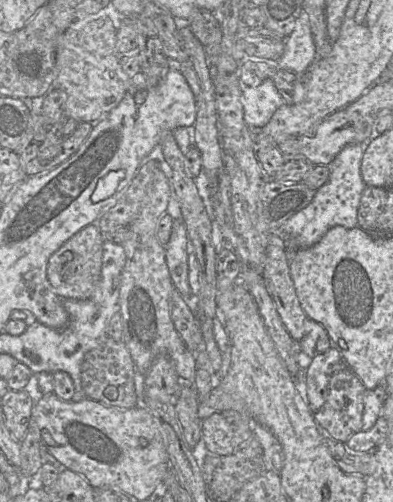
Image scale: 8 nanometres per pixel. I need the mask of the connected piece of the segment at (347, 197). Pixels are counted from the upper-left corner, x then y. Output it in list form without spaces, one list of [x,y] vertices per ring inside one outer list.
[[[367,143],[346,145],[328,165],[328,181],[316,190],[310,204],[289,218],[281,229],[288,248],[295,251],[318,243],[324,234],[334,226],[348,229],[358,226],[358,209],[366,184],[361,174],[361,163]]]

